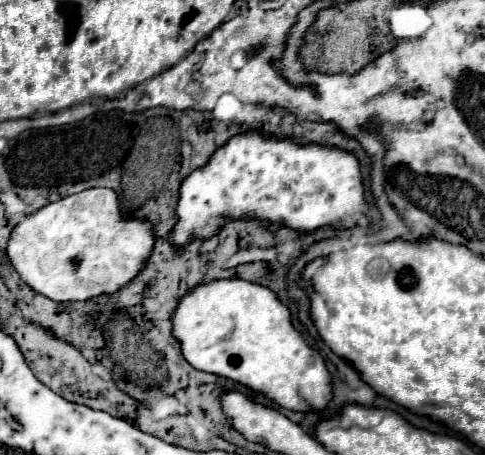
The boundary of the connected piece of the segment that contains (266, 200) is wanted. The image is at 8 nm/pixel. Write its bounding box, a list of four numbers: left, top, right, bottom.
[171,132,369,246]

